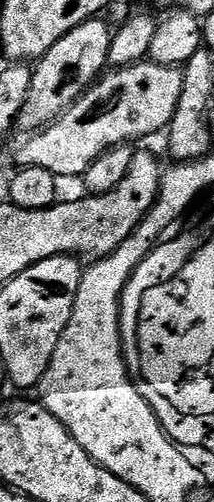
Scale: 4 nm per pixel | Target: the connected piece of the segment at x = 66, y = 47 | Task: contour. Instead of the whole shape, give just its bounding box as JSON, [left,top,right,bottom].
[17,20,114,135]

